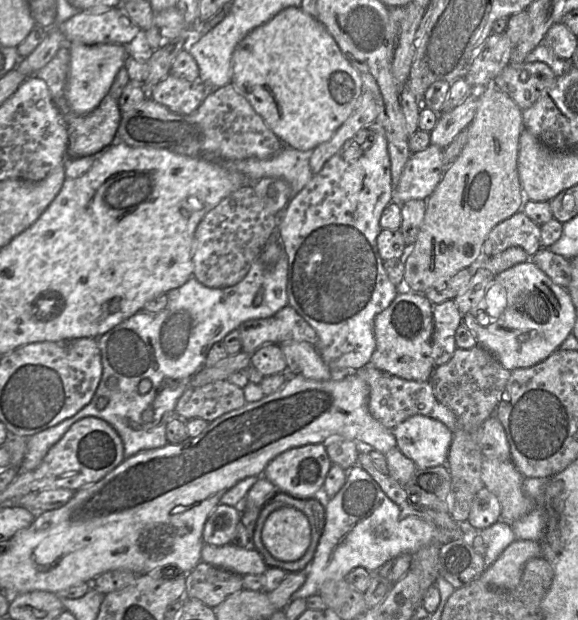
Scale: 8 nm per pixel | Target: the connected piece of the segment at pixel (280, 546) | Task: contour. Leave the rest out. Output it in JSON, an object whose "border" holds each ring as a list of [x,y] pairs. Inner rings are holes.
{"border":[[[282,507],[267,517],[261,537],[275,559],[294,562],[306,553],[311,542],[311,528],[301,511],[294,507]]]}

